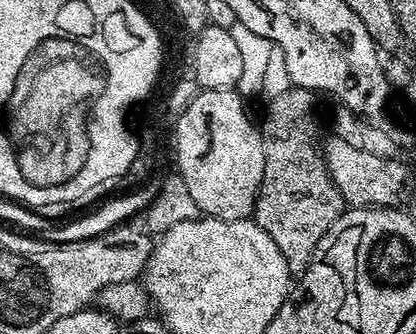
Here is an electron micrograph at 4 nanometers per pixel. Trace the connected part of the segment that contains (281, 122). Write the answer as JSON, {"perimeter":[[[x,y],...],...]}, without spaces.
{"perimeter":[[[291,86],[281,93],[281,97],[273,97],[266,104],[267,116],[261,119],[261,134],[263,136],[263,152],[265,153],[265,173],[261,173],[261,185],[255,198],[255,214],[253,222],[269,237],[273,237],[277,249],[281,249],[281,257],[285,257],[285,265],[289,265],[292,277],[300,277],[306,271],[313,257],[314,247],[321,237],[337,221],[345,210],[343,194],[331,179],[327,171],[327,162],[323,159],[319,135],[319,119],[315,116],[316,92],[306,91],[304,87]]]}

